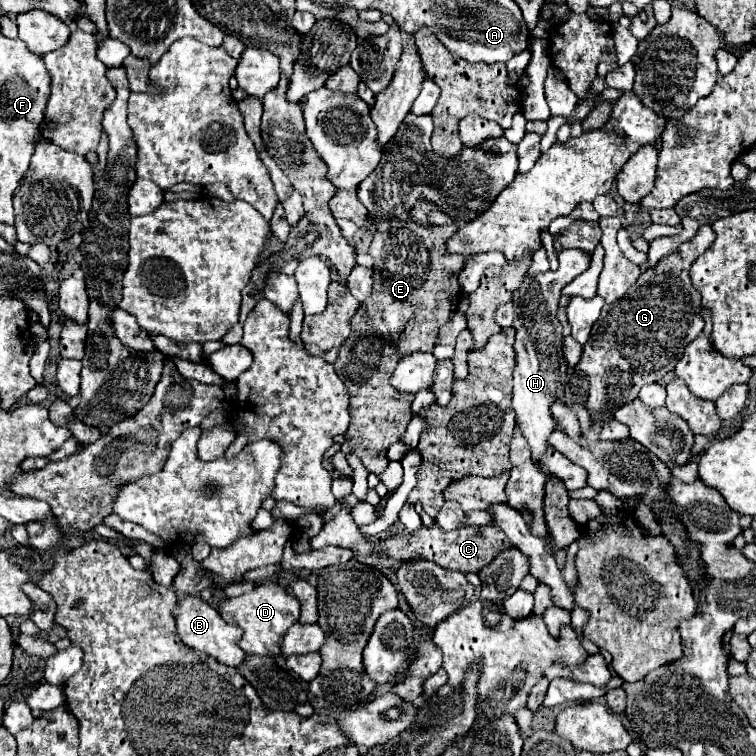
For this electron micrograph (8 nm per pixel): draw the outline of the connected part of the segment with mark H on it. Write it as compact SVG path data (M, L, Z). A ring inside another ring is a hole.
M564 250L558 256L559 267L556 272L548 270L542 274L524 276L518 290L512 294L514 302L514 352L516 352L516 368L512 380L512 408L516 412L516 420L520 424L522 434L526 436L534 462L548 448L548 436L552 434L554 422L550 414L550 404L564 396L566 382L566 360L562 356L562 324L556 318L560 292L566 284L570 284L578 274L582 274L590 266L590 258L582 250Z

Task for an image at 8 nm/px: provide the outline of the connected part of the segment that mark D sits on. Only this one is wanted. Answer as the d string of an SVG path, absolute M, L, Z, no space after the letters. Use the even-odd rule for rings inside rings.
M266 580L266 582L258 584L252 592L246 592L234 600L232 598L220 600L218 612L228 624L236 624L238 628L242 628L244 634L242 634L238 646L246 654L258 654L258 656L272 656L274 658L274 656L280 656L280 640L282 640L284 632L292 624L298 622L300 604L282 586Z

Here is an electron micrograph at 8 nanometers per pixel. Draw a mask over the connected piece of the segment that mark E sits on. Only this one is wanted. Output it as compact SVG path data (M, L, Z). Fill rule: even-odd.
M406 216L406 220L390 220L388 228L382 228L382 224L376 226L370 244L370 256L376 260L372 294L364 304L360 304L356 316L352 318L352 332L334 362L336 374L346 384L350 396L350 426L344 434L342 452L354 452L368 472L384 472L388 466L386 450L400 440L412 420L410 404L414 394L394 390L388 376L394 372L394 366L404 354L432 350L440 326L448 321L450 312L458 308L458 274L464 268L464 256L456 256L446 250L446 240L456 232L456 222L424 228L410 216ZM411 253L418 253L414 261ZM444 300L446 310L438 309L438 304Z

